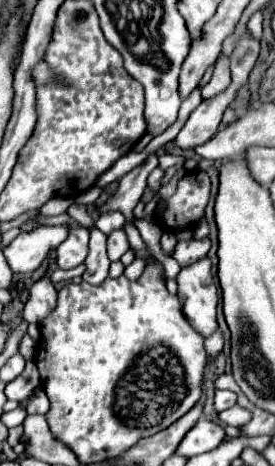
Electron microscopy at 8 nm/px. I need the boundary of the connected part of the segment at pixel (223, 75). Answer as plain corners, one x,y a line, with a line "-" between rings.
219,55
215,65
213,65
213,77
209,81
209,85
201,91
203,99
209,99
221,91
227,89
227,85
231,83
231,75
229,75
229,57

